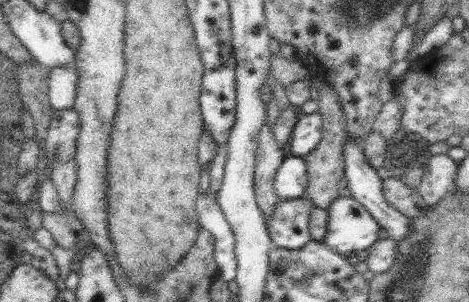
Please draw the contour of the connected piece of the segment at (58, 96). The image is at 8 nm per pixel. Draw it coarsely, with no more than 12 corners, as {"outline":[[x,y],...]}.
{"outline":[[76,65],[49,70],[48,96],[56,111],[73,107]]}

